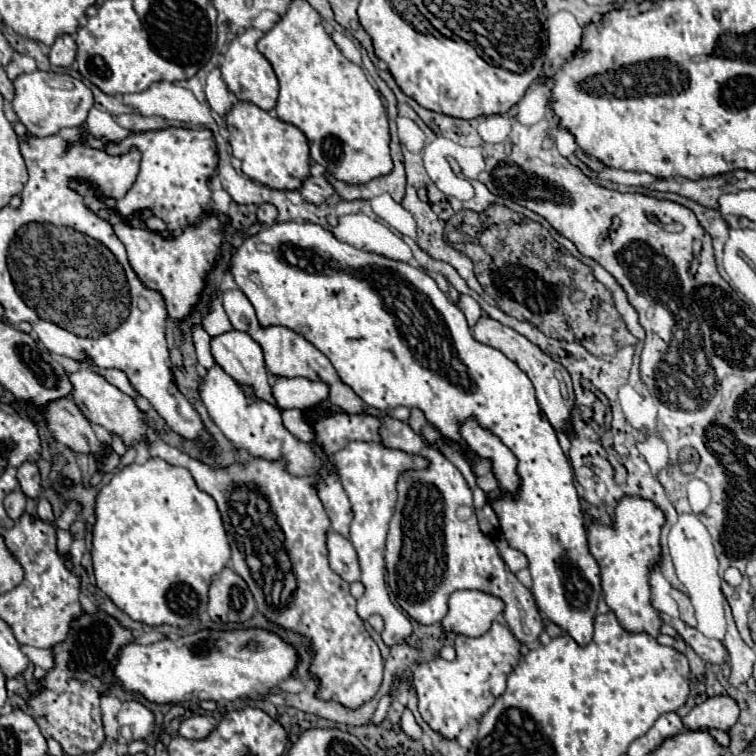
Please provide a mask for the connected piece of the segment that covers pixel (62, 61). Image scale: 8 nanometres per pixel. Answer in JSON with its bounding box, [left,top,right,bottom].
[49,35,77,67]

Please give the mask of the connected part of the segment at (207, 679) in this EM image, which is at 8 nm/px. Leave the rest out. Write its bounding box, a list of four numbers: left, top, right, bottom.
[113,629,297,705]

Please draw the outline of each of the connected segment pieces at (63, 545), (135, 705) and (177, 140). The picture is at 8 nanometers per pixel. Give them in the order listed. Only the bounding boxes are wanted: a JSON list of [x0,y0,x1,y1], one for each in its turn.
[[57,529,73,553],[117,701,153,739],[107,129,217,231]]

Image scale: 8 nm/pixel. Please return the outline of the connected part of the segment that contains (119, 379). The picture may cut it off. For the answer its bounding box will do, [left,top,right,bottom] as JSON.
[99,369,135,397]

